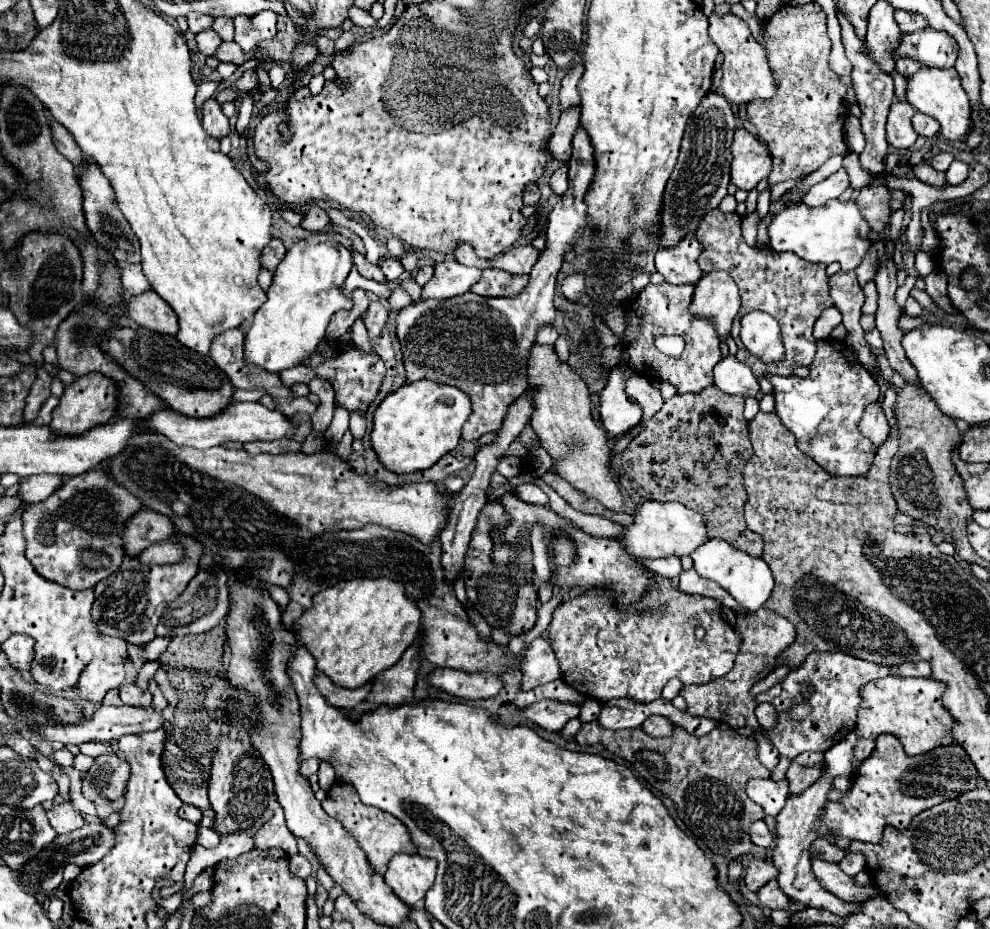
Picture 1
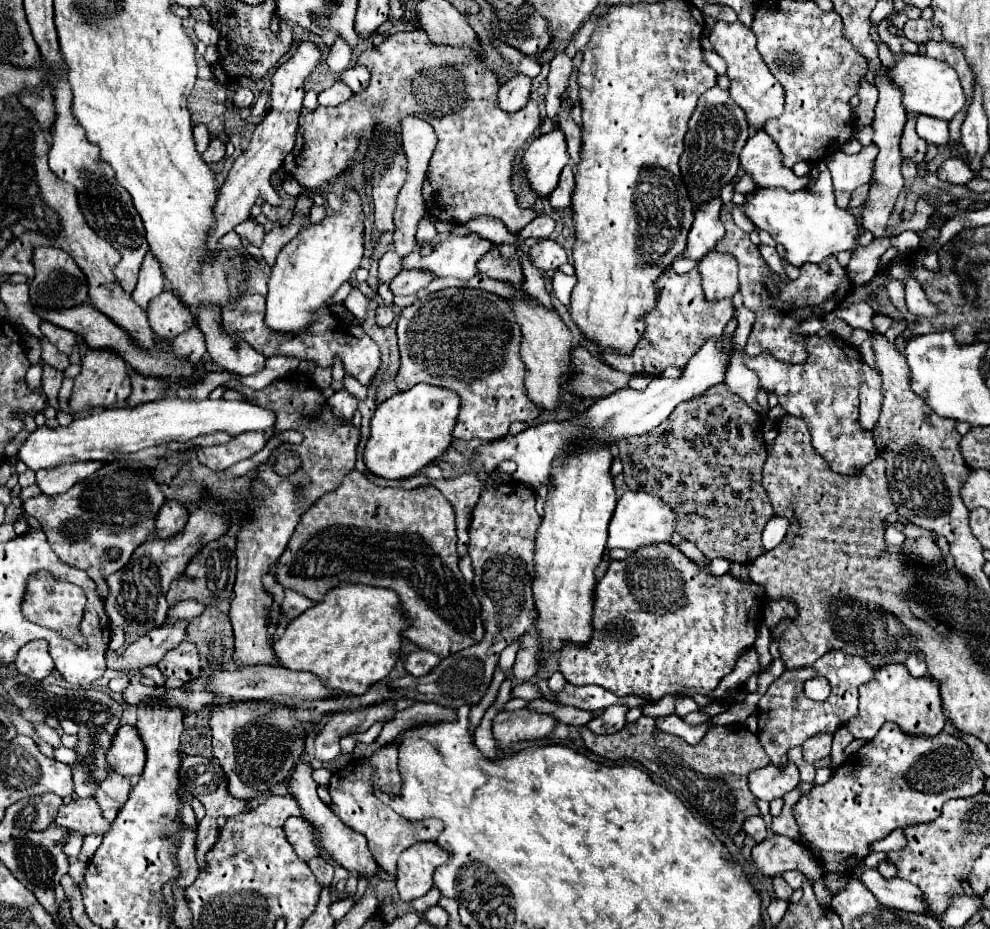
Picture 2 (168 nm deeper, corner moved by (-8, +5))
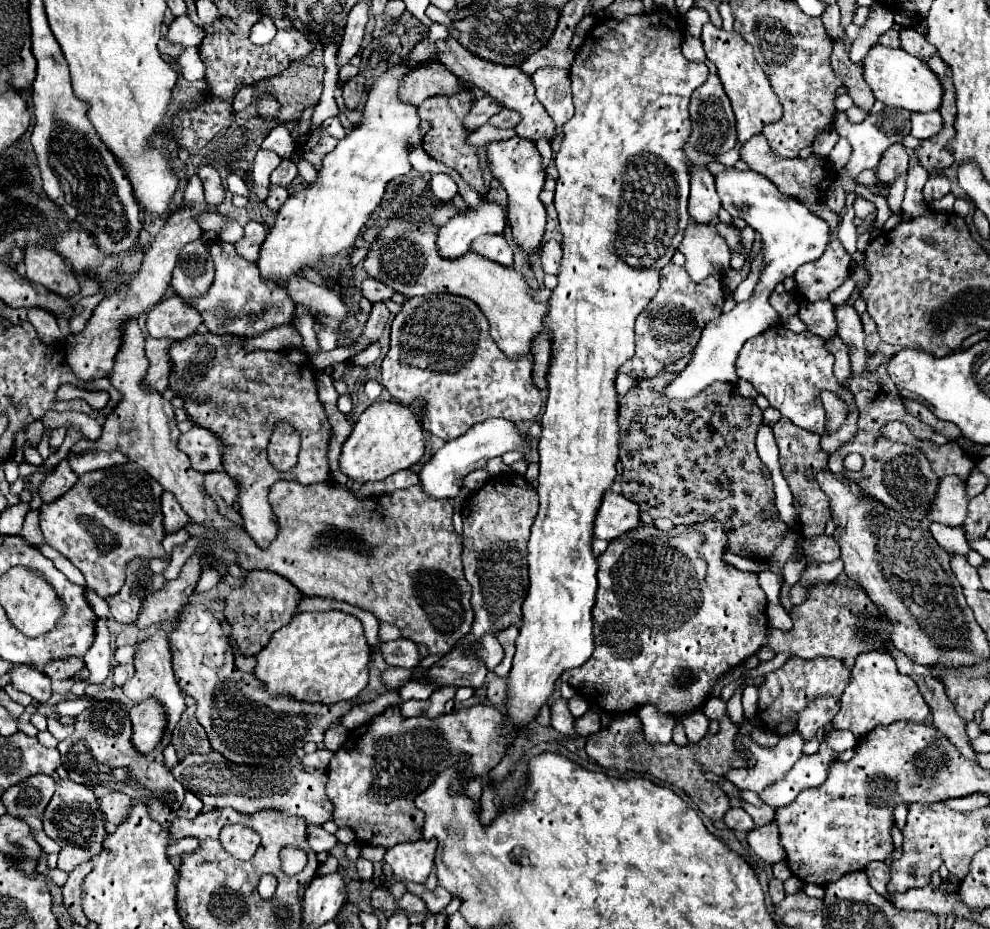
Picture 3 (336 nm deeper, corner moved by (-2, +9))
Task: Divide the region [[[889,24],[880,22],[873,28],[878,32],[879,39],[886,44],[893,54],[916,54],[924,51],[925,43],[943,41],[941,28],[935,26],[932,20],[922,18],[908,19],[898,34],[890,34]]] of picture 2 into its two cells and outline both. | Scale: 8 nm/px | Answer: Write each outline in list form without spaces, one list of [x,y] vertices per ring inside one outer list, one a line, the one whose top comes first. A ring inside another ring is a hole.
[[[922,18],[908,19],[901,33],[911,42],[918,44],[920,51],[924,51],[927,42],[943,41],[941,28],[935,26],[932,20]]]
[[[886,21],[880,22],[877,27],[873,28],[878,32],[879,39],[886,44],[893,54],[916,54],[920,52],[918,44],[905,38],[903,33],[890,34],[889,24]]]

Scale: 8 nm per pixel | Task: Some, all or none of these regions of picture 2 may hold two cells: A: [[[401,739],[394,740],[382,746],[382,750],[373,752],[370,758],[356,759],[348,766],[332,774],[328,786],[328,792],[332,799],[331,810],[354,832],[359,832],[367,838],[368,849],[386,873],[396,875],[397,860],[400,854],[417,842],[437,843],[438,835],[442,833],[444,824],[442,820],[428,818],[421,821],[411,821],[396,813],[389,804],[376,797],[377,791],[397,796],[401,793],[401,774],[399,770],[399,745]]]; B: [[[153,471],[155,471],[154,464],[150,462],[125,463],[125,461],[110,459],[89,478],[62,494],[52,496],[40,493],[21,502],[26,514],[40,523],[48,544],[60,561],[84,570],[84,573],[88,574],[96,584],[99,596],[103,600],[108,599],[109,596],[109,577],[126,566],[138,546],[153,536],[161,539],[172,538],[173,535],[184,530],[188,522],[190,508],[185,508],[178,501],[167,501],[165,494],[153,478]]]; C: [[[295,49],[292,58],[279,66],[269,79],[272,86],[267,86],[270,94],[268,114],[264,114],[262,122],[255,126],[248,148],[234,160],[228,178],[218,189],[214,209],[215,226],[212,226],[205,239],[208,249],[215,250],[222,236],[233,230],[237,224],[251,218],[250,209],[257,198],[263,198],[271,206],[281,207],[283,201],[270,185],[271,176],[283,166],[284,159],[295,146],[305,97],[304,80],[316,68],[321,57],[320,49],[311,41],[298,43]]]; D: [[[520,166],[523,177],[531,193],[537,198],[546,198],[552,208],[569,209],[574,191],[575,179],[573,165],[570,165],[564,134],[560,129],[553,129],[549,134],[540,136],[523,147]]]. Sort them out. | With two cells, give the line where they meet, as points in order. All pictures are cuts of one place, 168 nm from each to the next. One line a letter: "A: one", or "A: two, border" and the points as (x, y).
A: one
B: two, border (166, 501), (159, 507), (155, 520), (154, 535)
C: one
D: two, border (569, 163), (561, 170), (557, 183), (547, 198)

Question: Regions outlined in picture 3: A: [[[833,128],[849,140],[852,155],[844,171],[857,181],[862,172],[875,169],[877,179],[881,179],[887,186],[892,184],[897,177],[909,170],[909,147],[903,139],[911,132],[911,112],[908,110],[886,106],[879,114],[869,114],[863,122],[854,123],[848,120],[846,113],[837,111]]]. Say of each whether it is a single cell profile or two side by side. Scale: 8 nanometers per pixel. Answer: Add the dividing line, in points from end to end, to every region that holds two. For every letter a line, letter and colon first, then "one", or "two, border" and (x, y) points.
A: two, border (902, 141), (894, 142), (883, 152), (876, 169)

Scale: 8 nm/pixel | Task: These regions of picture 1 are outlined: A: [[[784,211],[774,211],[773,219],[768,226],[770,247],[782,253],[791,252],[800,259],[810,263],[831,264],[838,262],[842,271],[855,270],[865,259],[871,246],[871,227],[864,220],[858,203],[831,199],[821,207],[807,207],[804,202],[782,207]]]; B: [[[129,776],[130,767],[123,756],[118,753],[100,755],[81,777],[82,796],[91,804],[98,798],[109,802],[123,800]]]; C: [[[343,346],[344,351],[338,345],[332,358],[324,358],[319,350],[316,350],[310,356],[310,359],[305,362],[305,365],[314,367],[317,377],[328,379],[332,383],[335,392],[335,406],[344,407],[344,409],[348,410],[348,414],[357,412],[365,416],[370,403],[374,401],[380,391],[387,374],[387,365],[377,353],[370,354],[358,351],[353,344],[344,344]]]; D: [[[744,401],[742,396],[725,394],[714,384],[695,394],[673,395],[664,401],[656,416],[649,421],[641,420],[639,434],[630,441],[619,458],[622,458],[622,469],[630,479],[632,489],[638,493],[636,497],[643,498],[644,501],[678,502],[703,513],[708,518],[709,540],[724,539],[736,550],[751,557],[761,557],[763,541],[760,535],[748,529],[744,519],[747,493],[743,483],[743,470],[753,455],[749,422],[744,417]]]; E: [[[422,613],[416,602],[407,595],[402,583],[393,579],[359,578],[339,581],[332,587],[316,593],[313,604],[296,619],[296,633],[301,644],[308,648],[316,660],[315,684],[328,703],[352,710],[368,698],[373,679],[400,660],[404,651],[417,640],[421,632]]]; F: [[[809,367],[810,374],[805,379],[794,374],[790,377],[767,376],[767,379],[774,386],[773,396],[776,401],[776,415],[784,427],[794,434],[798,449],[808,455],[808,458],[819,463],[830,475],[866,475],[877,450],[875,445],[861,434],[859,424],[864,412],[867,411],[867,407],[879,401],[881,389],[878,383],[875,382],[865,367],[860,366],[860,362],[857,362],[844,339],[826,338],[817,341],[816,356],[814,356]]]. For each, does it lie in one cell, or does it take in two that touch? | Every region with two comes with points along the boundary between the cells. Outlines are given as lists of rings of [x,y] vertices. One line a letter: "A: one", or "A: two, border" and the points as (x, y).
A: one
B: one
C: one
D: one
E: two, border (317, 672), (324, 673), (337, 684), (347, 688), (357, 688), (369, 680), (372, 681)
F: one

